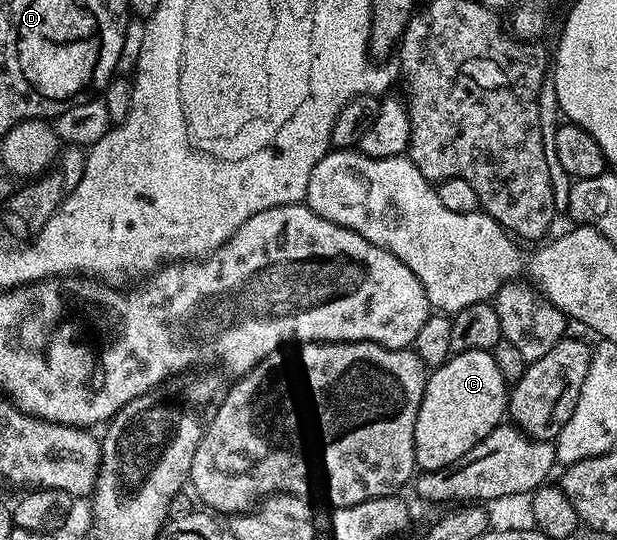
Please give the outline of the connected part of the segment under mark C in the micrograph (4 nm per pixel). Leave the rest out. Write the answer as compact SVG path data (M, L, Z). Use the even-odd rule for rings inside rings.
M489 351L453 354L447 362L435 367L427 375L414 428L417 467L424 472L441 470L466 456L474 444L505 421L509 393L509 383L498 372L498 364L494 364L494 356Z

